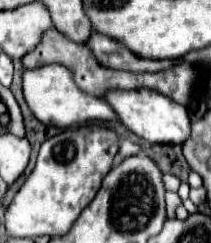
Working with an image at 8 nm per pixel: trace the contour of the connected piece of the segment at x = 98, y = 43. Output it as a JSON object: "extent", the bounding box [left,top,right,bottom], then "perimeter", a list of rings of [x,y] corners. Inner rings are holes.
{"extent":[85,32,181,72],"perimeter":[[[93,32],[93,38],[85,42],[93,54],[97,54],[97,62],[105,62],[105,66],[113,66],[115,70],[137,70],[137,72],[157,72],[157,70],[167,70],[171,66],[177,66],[181,62],[177,60],[147,60],[131,54],[123,44],[113,42],[111,38]]]}

